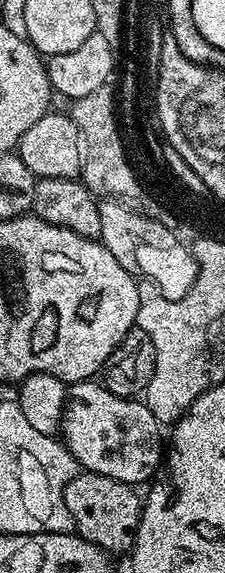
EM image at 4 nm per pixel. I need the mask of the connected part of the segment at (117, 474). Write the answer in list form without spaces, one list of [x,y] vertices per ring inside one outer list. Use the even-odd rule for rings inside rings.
[[[94,381],[71,384],[67,403],[64,404],[62,433],[70,433],[72,444],[70,439],[62,439],[62,443],[71,455],[76,449],[78,457],[82,453],[80,449],[86,449],[83,470],[114,477],[123,483],[147,484],[162,467],[160,431],[162,425],[147,402],[123,399]]]

